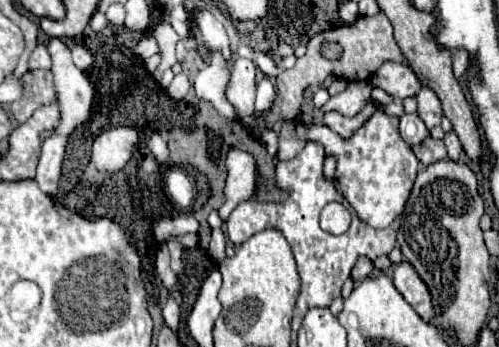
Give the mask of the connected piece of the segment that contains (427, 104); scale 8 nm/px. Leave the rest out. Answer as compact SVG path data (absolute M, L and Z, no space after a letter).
M422 87L420 93L416 95L418 99L418 117L424 121L426 129L432 129L440 125L442 121L442 103L438 95L430 87Z

